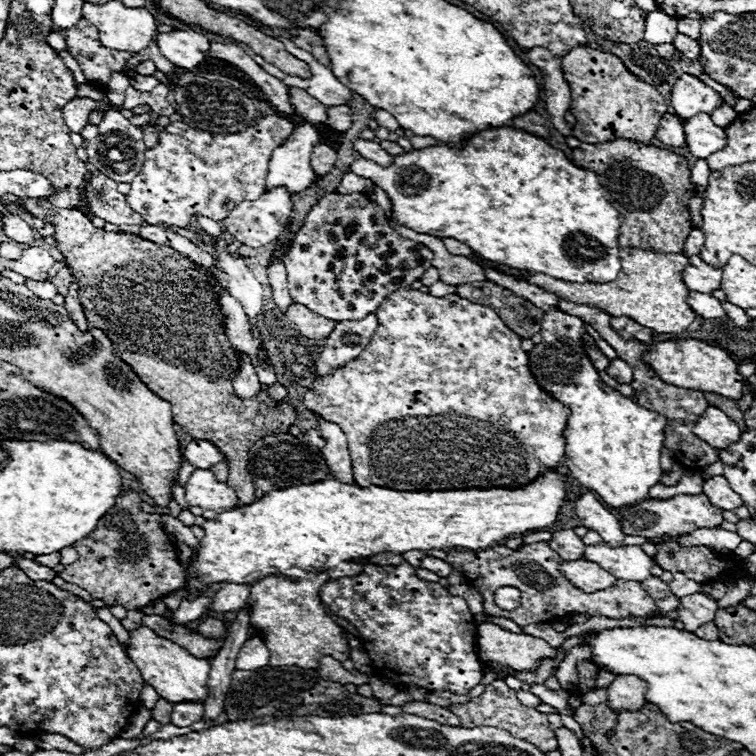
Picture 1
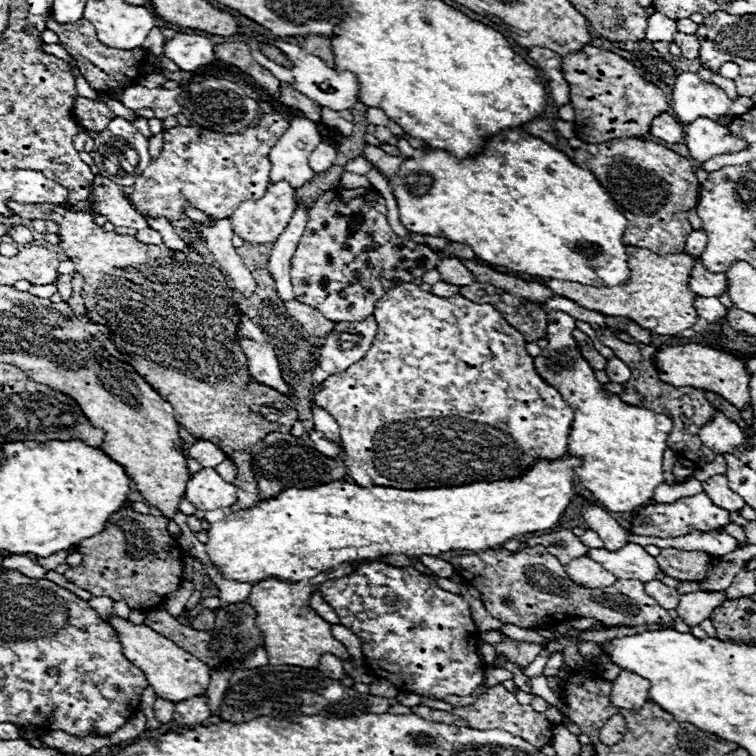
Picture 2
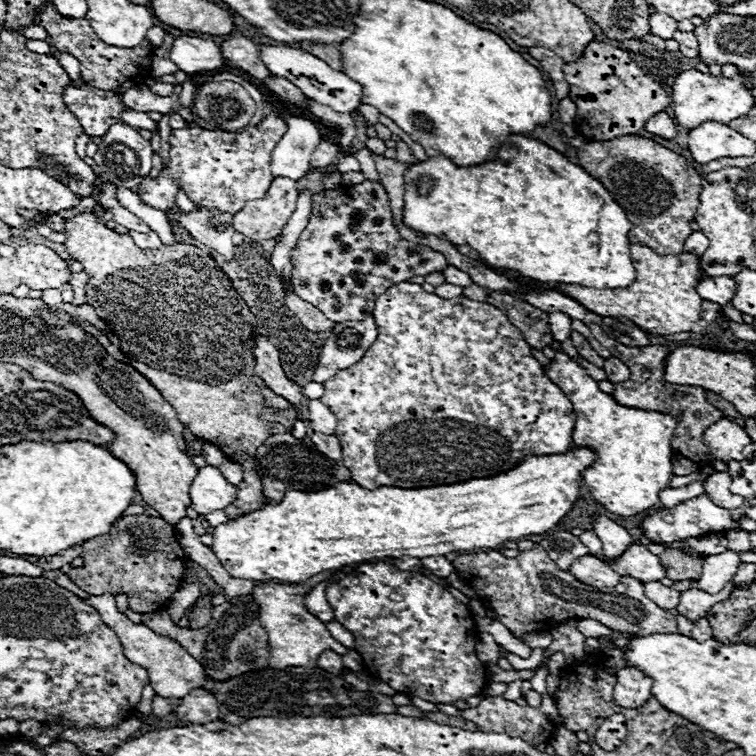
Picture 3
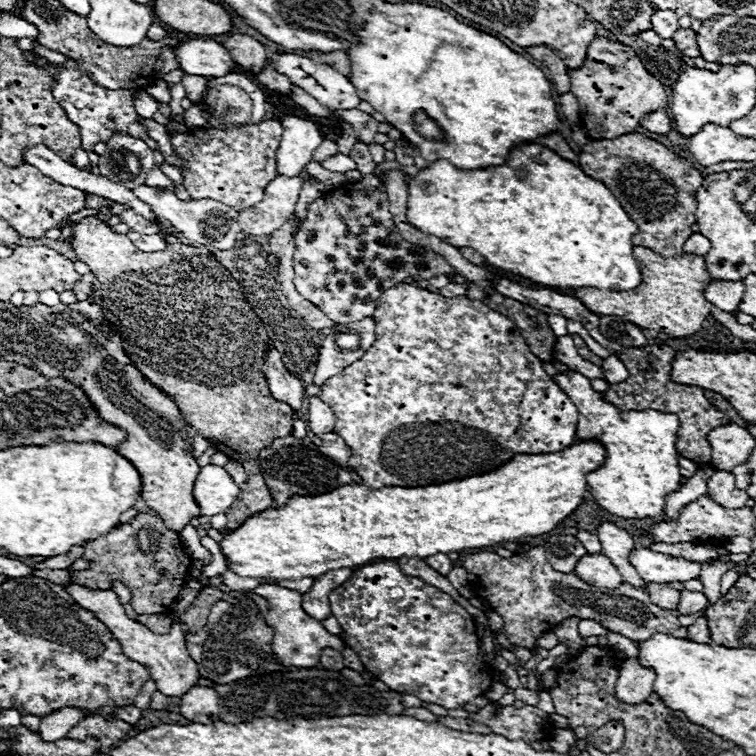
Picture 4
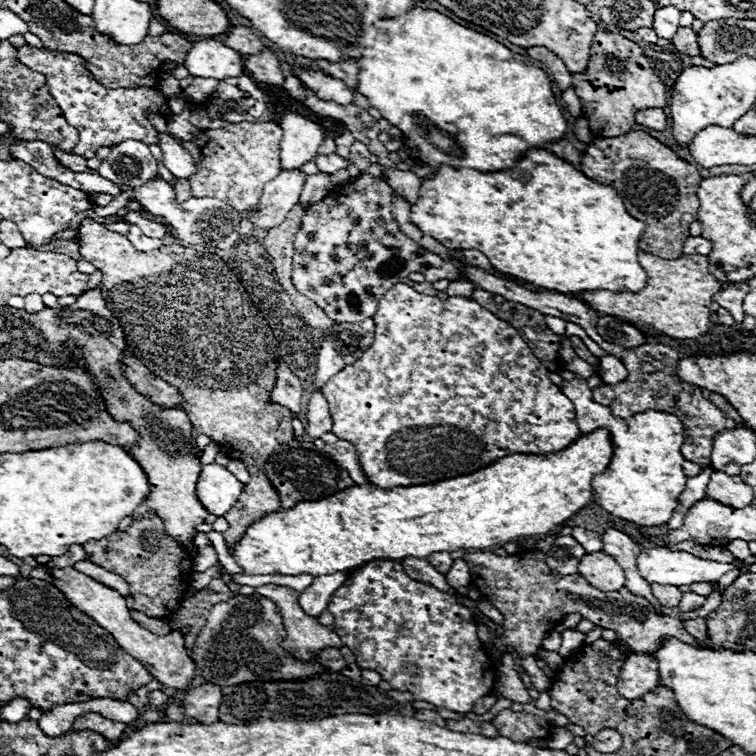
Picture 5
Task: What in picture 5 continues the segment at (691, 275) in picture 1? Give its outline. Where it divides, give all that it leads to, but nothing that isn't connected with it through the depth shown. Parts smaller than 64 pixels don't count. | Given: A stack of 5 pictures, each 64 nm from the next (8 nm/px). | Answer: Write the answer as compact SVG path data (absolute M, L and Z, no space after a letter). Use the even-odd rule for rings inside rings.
M726 282L722 284L722 290L718 294L714 294L714 302L720 306L720 308L726 308L732 318L742 324L744 320L744 310L742 310L742 302L744 302L744 296L748 294L748 284L744 282Z

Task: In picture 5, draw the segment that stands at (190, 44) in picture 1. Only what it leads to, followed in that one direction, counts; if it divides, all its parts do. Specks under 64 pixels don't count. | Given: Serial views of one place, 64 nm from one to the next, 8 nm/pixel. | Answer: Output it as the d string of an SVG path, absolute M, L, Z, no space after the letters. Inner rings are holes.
M200 40L190 46L184 58L184 66L190 76L224 80L228 76L240 76L244 72L244 62L240 56L216 40Z

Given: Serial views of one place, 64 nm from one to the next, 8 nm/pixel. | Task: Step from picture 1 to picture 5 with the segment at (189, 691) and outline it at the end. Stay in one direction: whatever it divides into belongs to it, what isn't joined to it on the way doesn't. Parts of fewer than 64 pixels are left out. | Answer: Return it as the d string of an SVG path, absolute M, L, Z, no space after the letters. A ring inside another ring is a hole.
M64 568L64 570L48 570L54 572L54 584L66 594L66 598L82 612L92 616L102 628L106 628L116 642L122 646L124 652L134 656L138 662L146 664L150 668L150 674L162 684L162 688L172 688L172 690L188 690L190 682L194 680L194 660L188 656L188 650L184 646L184 634L180 630L172 630L166 636L154 636L146 628L142 628L138 622L130 618L130 612L126 608L126 598L122 598L116 590L106 588L104 584L92 580L90 576L76 572L74 568Z

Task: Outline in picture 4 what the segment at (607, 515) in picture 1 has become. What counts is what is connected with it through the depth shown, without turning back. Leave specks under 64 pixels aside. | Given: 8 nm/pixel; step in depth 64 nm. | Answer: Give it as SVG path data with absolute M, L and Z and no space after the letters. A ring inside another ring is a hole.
M602 522L598 526L598 538L602 542L602 554L606 554L606 558L610 558L610 562L618 568L618 572L622 574L622 578L628 584L646 586L646 582L628 564L628 556L636 548L634 538L624 528L618 528L612 522Z

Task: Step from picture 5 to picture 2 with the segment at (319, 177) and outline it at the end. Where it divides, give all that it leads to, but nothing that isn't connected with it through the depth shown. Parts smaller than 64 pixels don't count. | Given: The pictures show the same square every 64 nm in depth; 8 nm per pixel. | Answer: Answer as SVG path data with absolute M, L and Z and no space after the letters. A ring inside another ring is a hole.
M296 208L292 220L284 228L284 232L278 236L278 240L274 242L274 248L270 250L268 270L270 270L270 276L274 276L274 288L282 302L290 302L294 298L292 286L290 286L290 258L304 232L306 214L308 212L304 208Z

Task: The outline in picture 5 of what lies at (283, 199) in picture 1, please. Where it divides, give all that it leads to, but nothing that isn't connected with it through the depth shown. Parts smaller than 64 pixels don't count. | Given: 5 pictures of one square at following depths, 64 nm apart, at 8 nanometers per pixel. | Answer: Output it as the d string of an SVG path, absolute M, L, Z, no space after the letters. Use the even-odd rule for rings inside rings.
M282 170L274 180L266 184L258 208L252 208L246 220L260 230L270 230L282 224L282 220L286 220L286 214L298 202L304 180L306 174L302 170Z

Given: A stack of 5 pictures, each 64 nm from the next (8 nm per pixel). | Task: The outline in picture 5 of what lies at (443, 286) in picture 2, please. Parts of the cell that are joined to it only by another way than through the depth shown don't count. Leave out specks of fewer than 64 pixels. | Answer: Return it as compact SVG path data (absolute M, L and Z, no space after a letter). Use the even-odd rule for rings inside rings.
M456 280L456 282L450 282L450 286L444 292L448 296L466 296L466 298L470 298L474 288L476 286L472 282L468 282L468 280Z

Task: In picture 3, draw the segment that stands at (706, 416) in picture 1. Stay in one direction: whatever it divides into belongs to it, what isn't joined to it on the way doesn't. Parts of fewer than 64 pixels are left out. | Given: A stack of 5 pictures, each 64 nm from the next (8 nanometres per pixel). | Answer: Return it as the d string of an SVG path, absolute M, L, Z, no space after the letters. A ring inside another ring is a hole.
M728 418L718 420L718 424L712 424L704 432L704 444L710 448L710 454L726 464L730 460L742 460L742 448L750 442L746 430Z

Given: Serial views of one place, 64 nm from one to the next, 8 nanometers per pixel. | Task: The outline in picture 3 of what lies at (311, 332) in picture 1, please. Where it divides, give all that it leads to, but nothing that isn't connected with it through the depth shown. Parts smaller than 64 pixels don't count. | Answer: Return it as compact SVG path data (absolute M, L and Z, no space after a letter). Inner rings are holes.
M294 292L286 294L286 306L298 316L298 320L312 332L326 332L334 328L334 322L330 322L318 308L312 304L306 304L302 298L298 298Z

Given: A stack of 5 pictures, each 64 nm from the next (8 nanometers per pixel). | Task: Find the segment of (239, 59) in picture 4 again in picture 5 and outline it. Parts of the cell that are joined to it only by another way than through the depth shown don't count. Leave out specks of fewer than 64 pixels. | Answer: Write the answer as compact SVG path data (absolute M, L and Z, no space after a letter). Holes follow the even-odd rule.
M232 26L228 32L228 40L226 46L234 48L240 56L252 56L252 54L260 54L262 52L262 42L250 32L250 28L246 26Z

